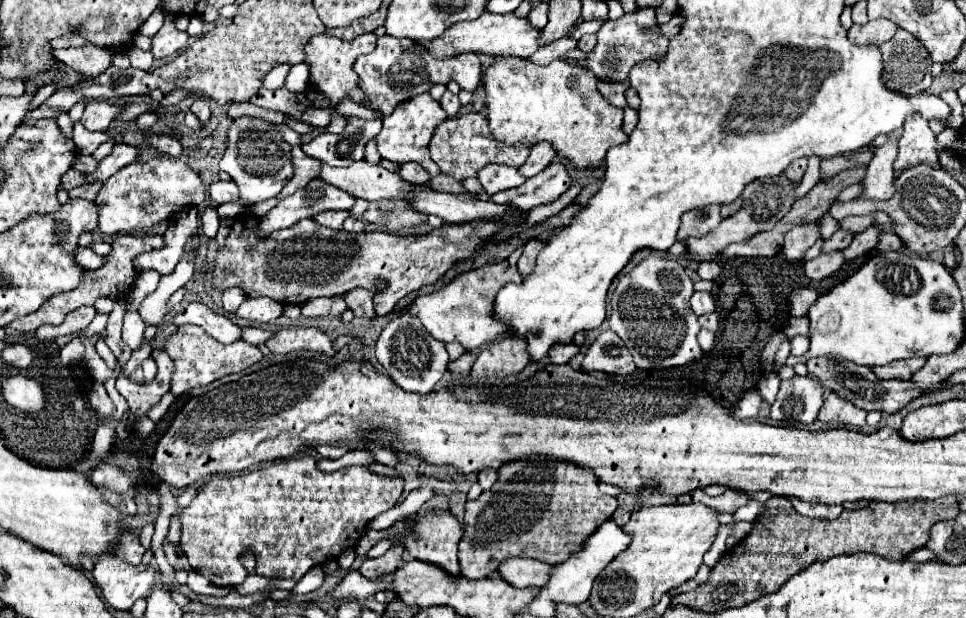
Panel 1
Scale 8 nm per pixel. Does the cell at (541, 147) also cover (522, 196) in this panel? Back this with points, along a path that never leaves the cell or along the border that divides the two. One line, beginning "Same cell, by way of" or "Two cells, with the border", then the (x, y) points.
Two cells, with the border (527, 179), (531, 178), (532, 176), (535, 176), (536, 174), (539, 174), (540, 172), (542, 172), (542, 170), (545, 170), (552, 162), (556, 162)

